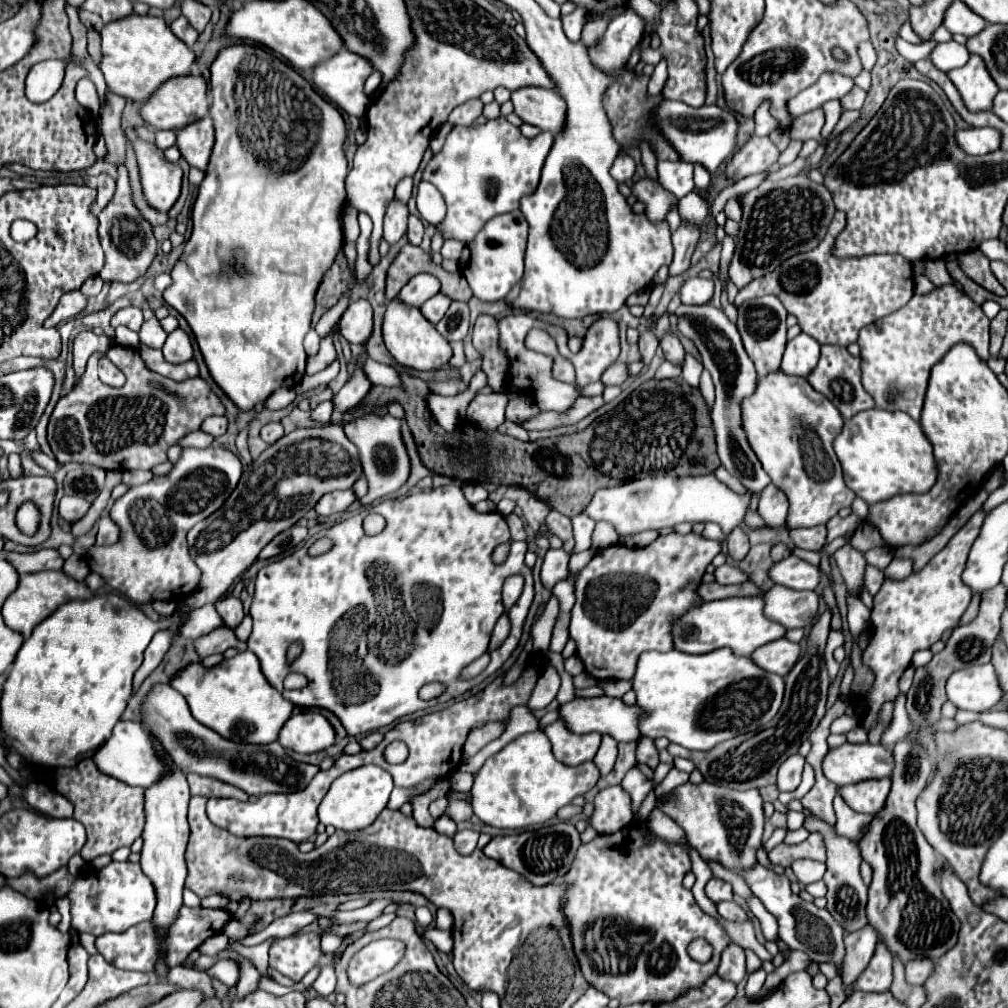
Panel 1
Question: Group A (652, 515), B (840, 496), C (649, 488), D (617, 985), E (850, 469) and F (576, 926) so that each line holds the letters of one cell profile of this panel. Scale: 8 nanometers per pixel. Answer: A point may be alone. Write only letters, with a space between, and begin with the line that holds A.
A C
B
D F
E

